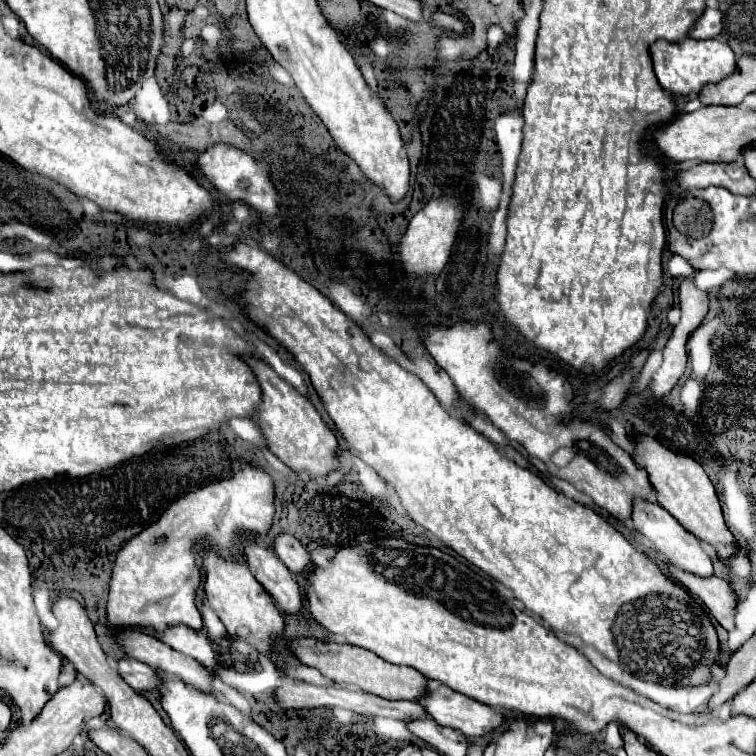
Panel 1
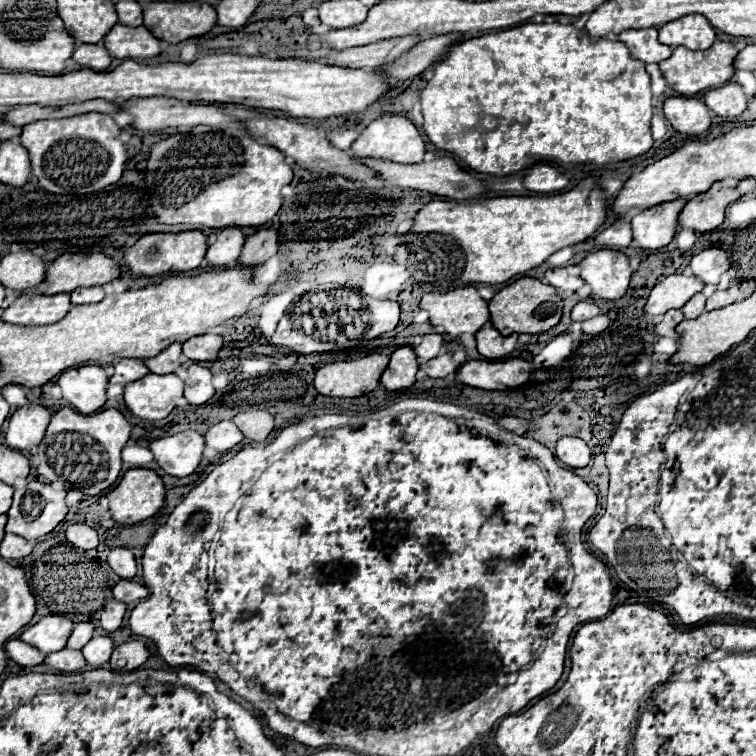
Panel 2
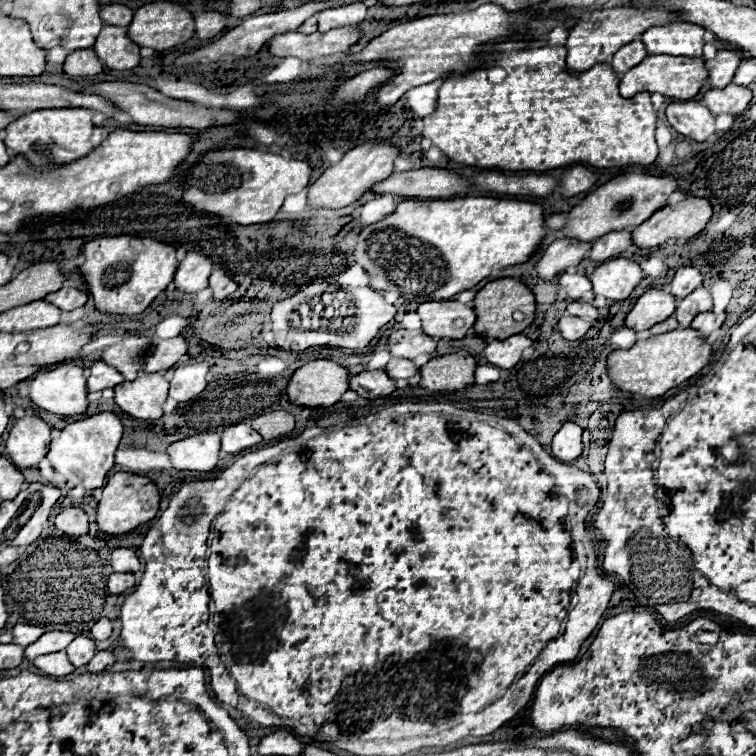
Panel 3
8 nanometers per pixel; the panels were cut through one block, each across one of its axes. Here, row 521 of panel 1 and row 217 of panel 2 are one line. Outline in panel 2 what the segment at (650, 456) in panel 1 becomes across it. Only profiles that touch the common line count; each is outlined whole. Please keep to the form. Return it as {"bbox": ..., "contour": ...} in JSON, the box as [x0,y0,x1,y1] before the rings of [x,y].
{"bbox":[678,182,740,232],"contour":[[[718,182],[708,190],[708,192],[702,192],[698,194],[696,198],[688,200],[686,206],[682,208],[680,216],[678,216],[678,228],[692,228],[694,232],[710,232],[714,228],[718,228],[722,222],[724,222],[724,212],[726,212],[726,206],[736,202],[740,198],[740,194],[734,190],[734,188],[722,188]]]}

